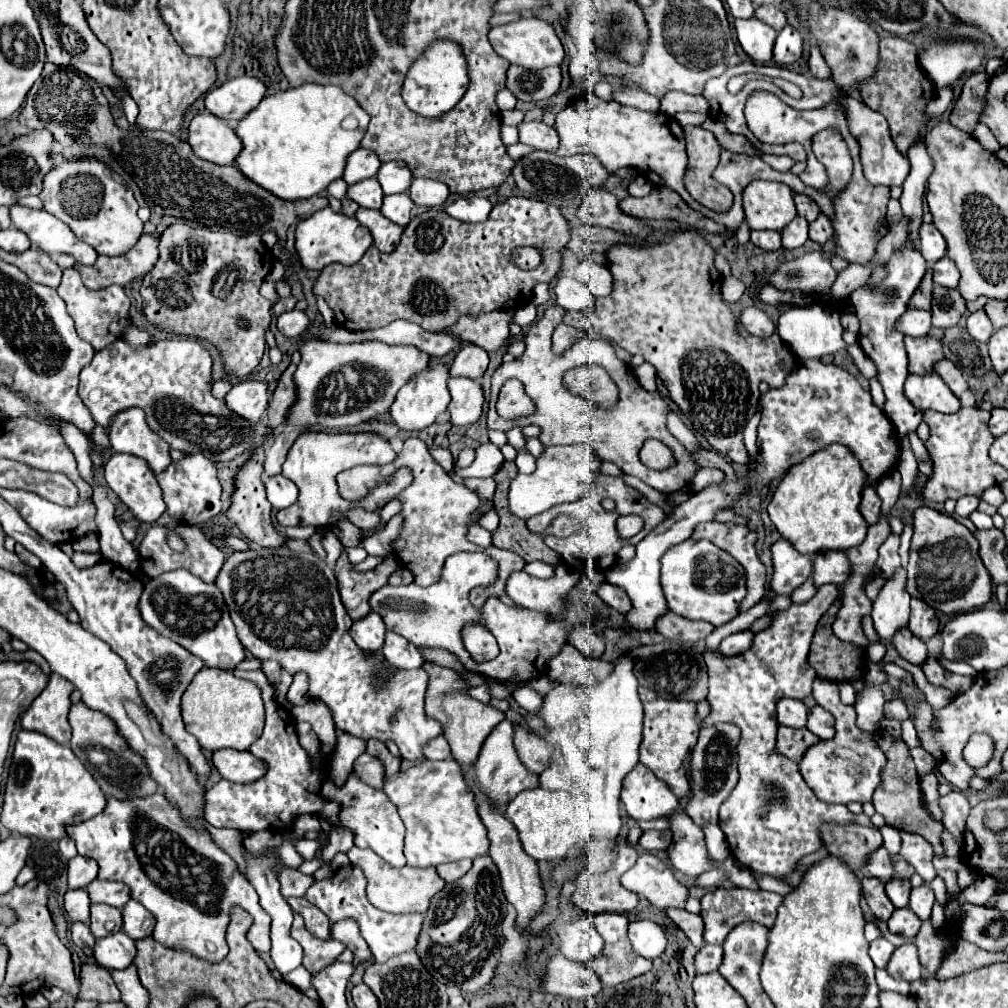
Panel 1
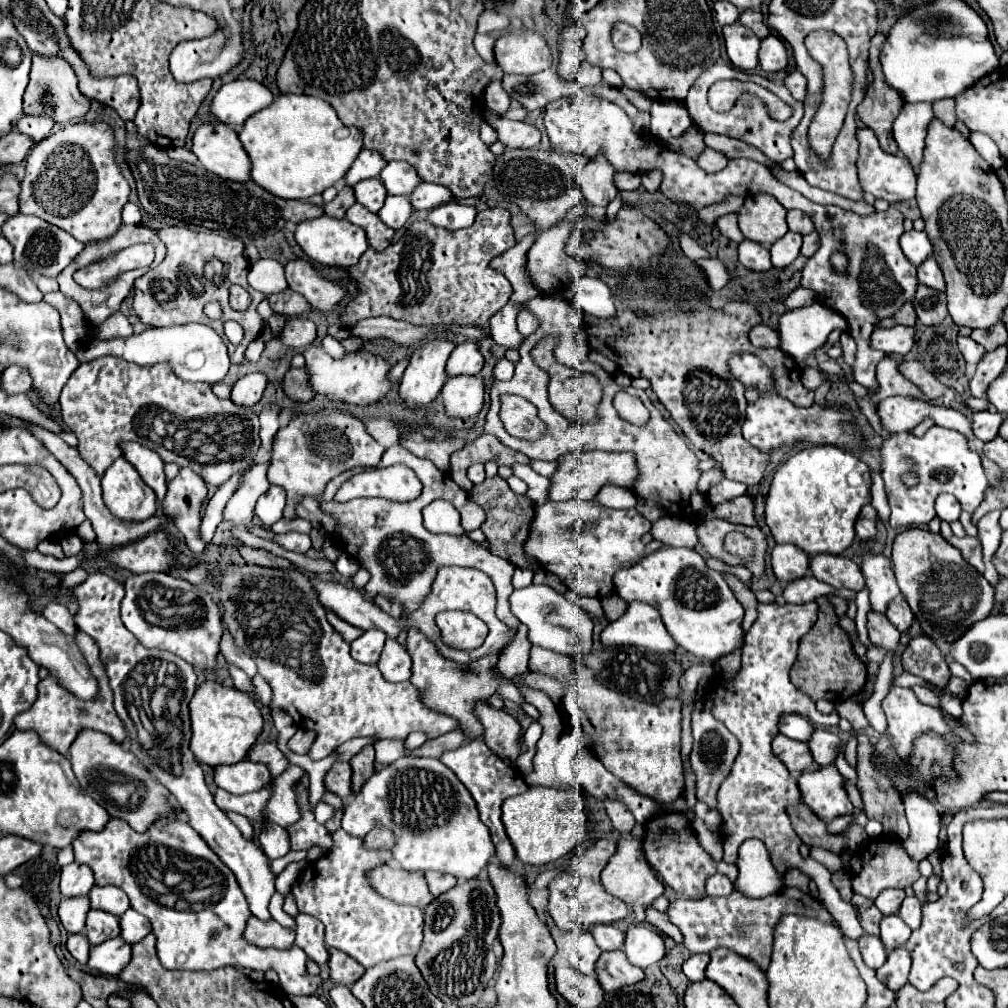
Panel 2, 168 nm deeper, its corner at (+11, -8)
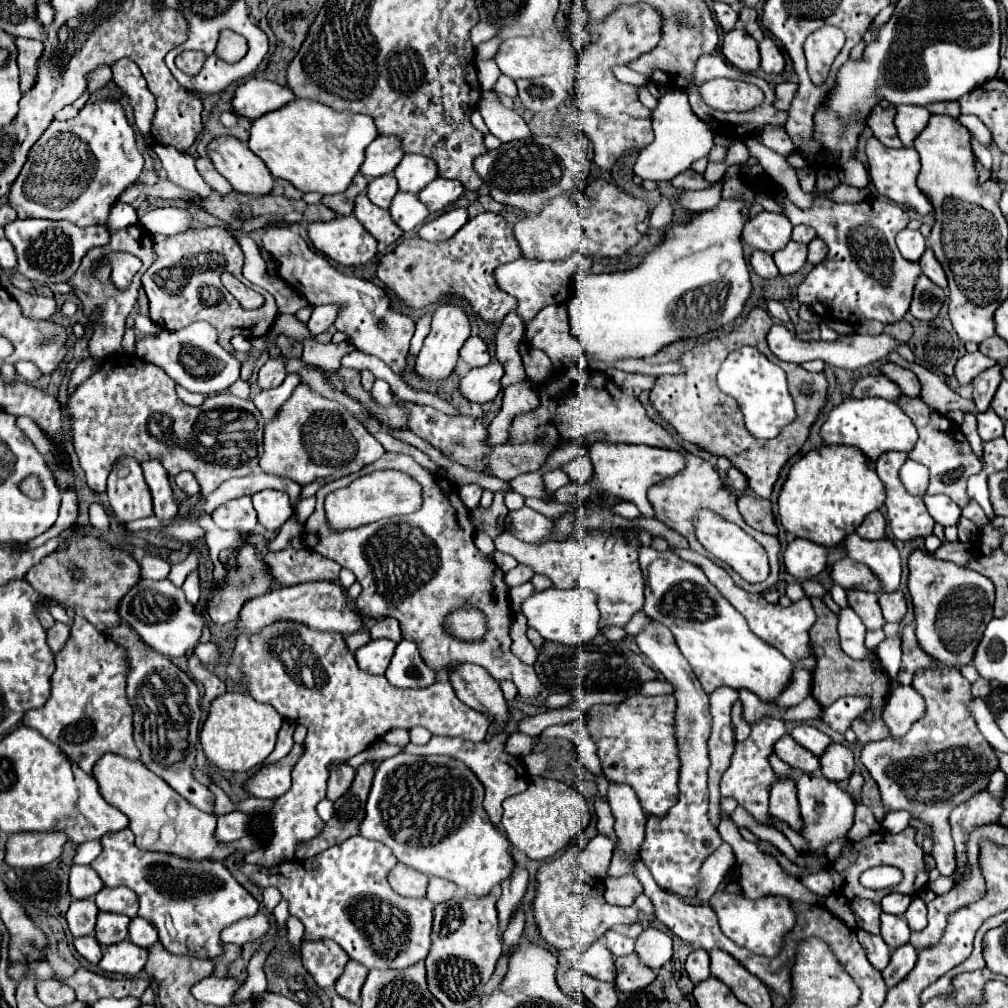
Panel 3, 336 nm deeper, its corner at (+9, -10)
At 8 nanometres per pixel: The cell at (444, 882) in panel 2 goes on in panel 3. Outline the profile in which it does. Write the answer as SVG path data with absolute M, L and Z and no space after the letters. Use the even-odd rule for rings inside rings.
M429 878L429 888L427 888L427 898L433 902L433 904L441 904L441 902L447 902L453 898L455 894L455 884L443 880L443 878Z

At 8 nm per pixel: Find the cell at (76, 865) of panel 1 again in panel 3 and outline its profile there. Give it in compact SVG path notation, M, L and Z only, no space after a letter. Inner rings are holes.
M73 866L69 872L69 894L73 898L93 898L103 888L101 878L91 866Z

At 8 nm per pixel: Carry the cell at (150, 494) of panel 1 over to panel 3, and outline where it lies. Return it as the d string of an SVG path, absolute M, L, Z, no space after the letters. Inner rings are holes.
M119 458L107 480L107 496L117 520L131 522L153 516L151 494L135 458Z

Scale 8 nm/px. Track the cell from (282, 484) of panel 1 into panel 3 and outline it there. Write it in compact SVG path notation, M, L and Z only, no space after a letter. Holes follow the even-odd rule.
M261 490L253 494L253 506L259 516L259 524L265 530L279 530L293 514L293 508L289 506L287 492L281 490Z

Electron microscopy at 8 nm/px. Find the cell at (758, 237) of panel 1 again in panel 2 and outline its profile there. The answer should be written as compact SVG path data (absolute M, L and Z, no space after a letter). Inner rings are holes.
M743 240L739 244L739 262L745 268L755 270L755 272L767 272L773 268L773 264L769 260L769 250L763 248L761 244L749 242L749 240Z

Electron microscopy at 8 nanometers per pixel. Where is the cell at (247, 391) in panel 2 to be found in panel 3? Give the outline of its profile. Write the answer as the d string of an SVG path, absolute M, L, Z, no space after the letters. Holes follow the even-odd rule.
M283 358L267 360L265 366L259 370L257 386L261 390L269 390L273 386L279 386L285 380L285 376L287 376L287 372L285 372L285 366L283 366Z

